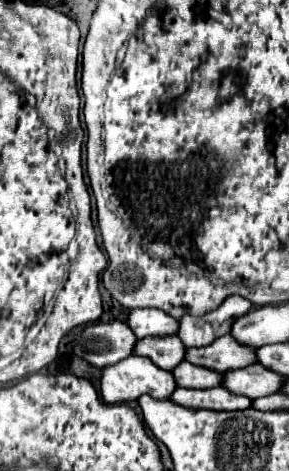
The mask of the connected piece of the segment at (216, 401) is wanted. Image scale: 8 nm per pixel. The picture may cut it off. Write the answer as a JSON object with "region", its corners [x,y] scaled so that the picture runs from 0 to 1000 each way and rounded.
{"region":[[[779,820],[716,824],[716,828],[654,828],[619,824],[599,832],[592,849],[640,866],[716,866],[716,870],[848,870],[869,862],[869,845],[799,837]]]}

